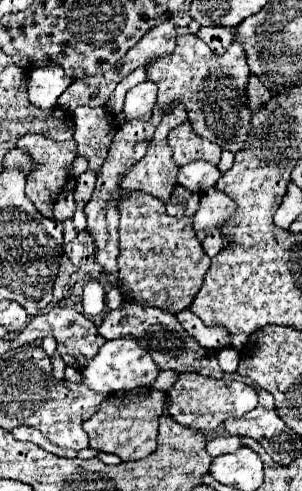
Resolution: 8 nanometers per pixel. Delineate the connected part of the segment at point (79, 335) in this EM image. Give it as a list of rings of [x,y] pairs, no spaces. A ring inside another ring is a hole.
[[[57,306],[57,308],[47,310],[45,314],[33,316],[33,320],[29,320],[29,324],[23,330],[23,338],[25,338],[25,342],[35,342],[35,340],[41,340],[41,332],[49,332],[55,336],[57,350],[63,356],[65,364],[69,364],[77,370],[81,370],[77,360],[93,360],[93,356],[99,352],[101,344],[105,342],[105,338],[97,332],[97,326],[89,318],[85,318],[85,314],[81,314],[73,308],[59,308]]]

